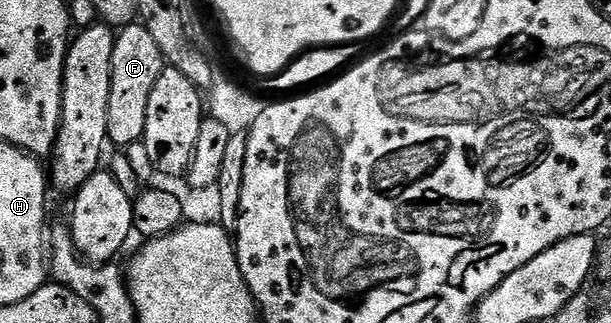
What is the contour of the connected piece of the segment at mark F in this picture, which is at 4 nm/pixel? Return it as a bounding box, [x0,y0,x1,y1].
[107,22,167,150]

